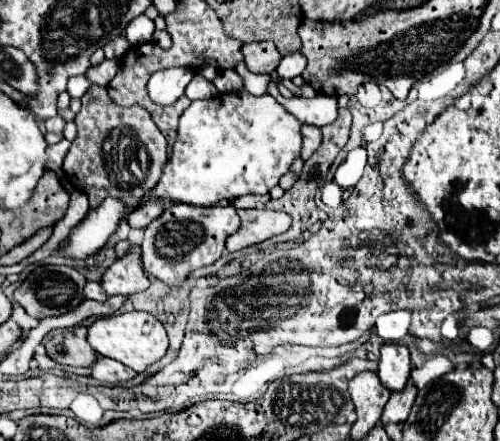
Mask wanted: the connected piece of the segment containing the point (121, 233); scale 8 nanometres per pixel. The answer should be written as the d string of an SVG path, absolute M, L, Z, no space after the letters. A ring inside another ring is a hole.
M124 217L122 221L120 221L120 225L118 225L118 229L116 229L116 233L108 239L108 243L106 243L106 247L114 247L120 239L126 239L128 237L128 233L130 233L130 225L128 225L128 219Z

